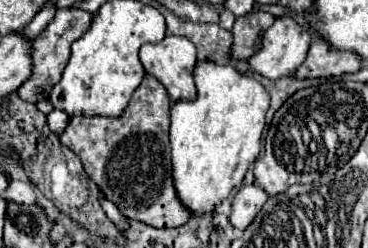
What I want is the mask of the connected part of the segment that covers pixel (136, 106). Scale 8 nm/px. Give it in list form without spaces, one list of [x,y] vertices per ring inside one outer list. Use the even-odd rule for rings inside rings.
[[[145,74],[123,116],[73,116],[59,134],[61,144],[81,158],[87,176],[99,186],[107,200],[111,200],[127,218],[153,228],[177,228],[191,216],[181,206],[173,188],[169,108],[171,100],[163,84]]]

